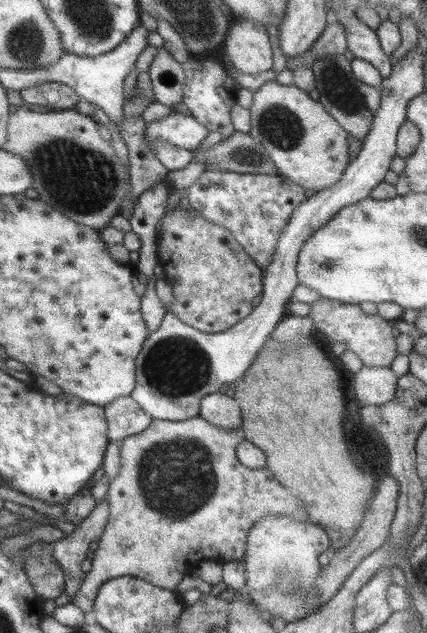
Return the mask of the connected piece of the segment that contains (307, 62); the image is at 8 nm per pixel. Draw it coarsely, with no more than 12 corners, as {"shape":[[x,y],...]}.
{"shape":[[337,21],[323,28],[308,50],[286,59],[292,73],[311,67],[325,55],[343,54],[343,26]]}

